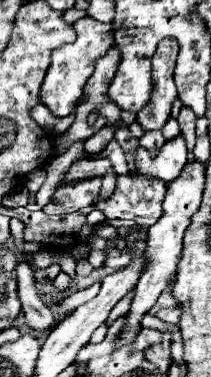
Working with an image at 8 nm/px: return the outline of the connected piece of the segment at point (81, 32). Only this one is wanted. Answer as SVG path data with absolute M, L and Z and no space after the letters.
M84 17L74 23L74 29L78 35L76 41L70 45L58 47L52 53L52 65L42 81L42 87L40 87L40 103L44 103L56 117L66 117L74 111L74 107L78 105L78 99L84 93L84 85L86 85L88 77L94 73L96 61L100 57L104 57L106 51L110 49L110 45L114 43L110 23L100 23L90 17Z

